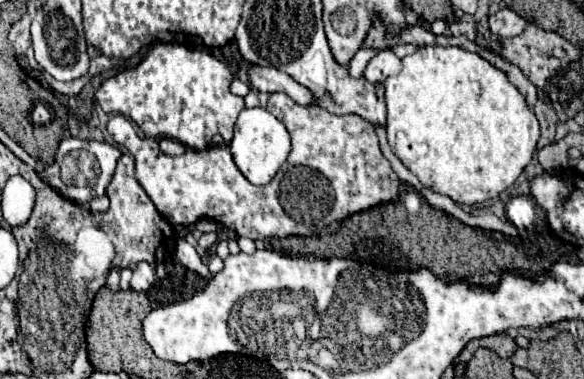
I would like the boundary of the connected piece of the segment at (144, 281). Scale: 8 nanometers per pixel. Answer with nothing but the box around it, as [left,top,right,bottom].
[131,263,155,291]

